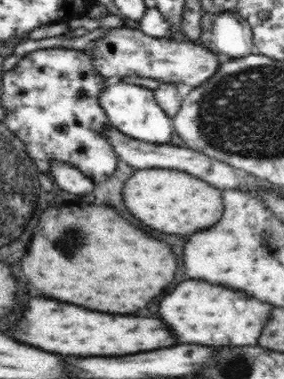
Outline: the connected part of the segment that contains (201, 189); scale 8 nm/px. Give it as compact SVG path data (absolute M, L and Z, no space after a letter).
M141 169L133 172L123 187L127 209L147 227L163 233L187 235L195 229L215 225L223 213L224 203L219 199L220 190L190 173L173 169Z

